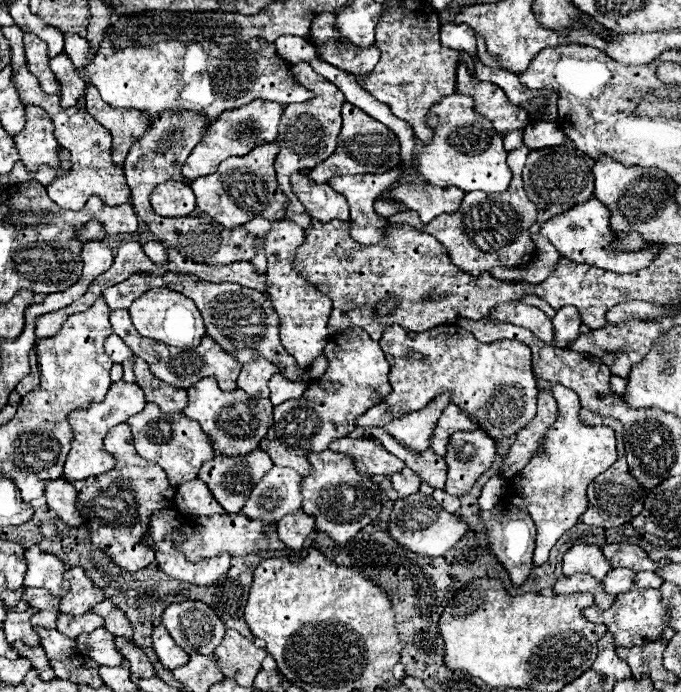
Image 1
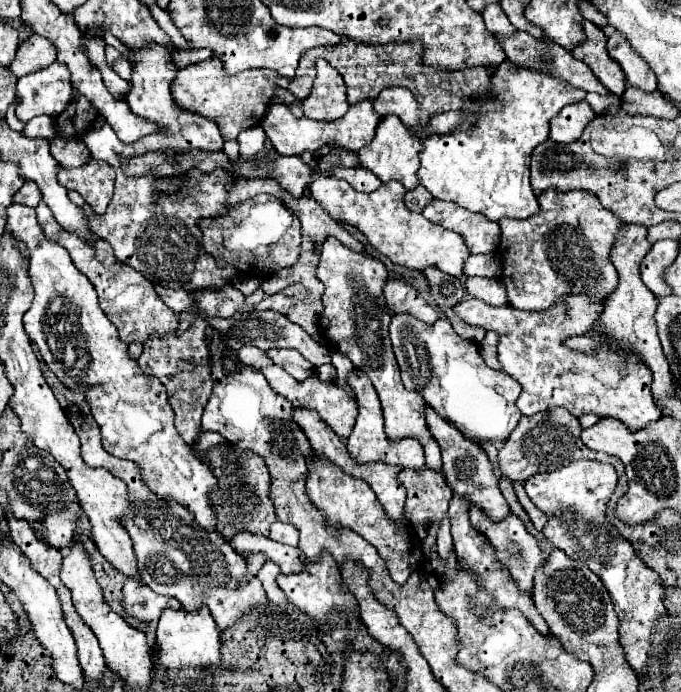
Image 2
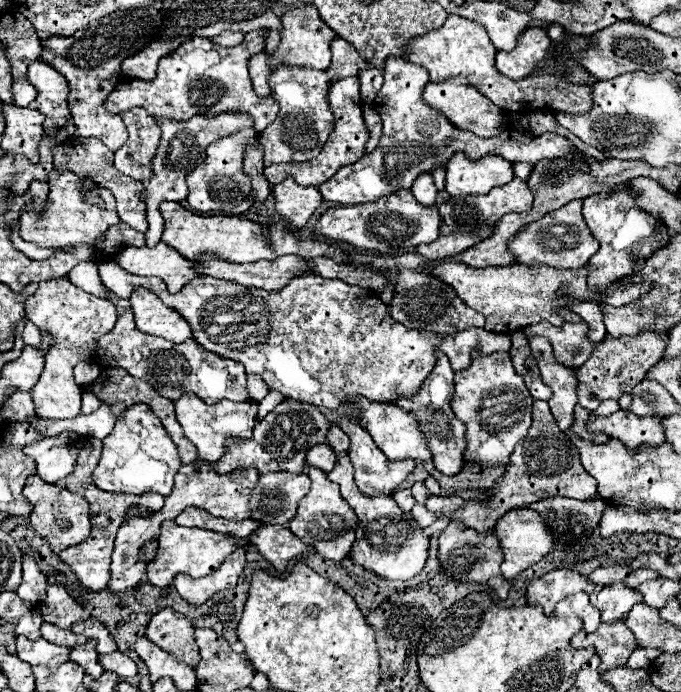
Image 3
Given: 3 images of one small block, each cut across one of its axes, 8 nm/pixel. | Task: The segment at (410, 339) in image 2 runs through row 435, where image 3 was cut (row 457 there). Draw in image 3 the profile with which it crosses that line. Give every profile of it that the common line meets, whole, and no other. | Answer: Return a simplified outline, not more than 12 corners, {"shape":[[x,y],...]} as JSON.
{"shape":[[508,352],[454,374],[464,460],[506,466],[534,398]]}

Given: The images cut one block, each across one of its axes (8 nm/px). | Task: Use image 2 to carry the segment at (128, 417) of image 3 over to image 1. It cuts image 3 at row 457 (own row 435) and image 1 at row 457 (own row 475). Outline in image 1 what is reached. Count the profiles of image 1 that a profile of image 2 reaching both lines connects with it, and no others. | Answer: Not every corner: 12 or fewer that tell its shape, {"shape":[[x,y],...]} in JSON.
{"shape":[[156,404],[126,422],[174,488],[216,452],[200,424]]}

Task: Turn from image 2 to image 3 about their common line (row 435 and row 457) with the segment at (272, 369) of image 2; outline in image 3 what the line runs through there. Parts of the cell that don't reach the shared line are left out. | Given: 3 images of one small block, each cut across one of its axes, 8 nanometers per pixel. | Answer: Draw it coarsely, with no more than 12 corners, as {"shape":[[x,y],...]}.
{"shape":[[350,456],[328,478],[358,516],[350,560],[386,580],[418,576],[430,538],[392,496],[366,496]]}

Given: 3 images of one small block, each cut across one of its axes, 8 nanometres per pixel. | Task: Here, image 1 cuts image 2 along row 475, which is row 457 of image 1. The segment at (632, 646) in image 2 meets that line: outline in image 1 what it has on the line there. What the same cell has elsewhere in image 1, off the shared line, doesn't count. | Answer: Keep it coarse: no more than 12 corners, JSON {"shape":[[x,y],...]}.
{"shape":[[536,376],[560,408],[506,498],[536,524],[534,566],[586,510],[616,460],[614,430],[582,426],[578,396]]}

